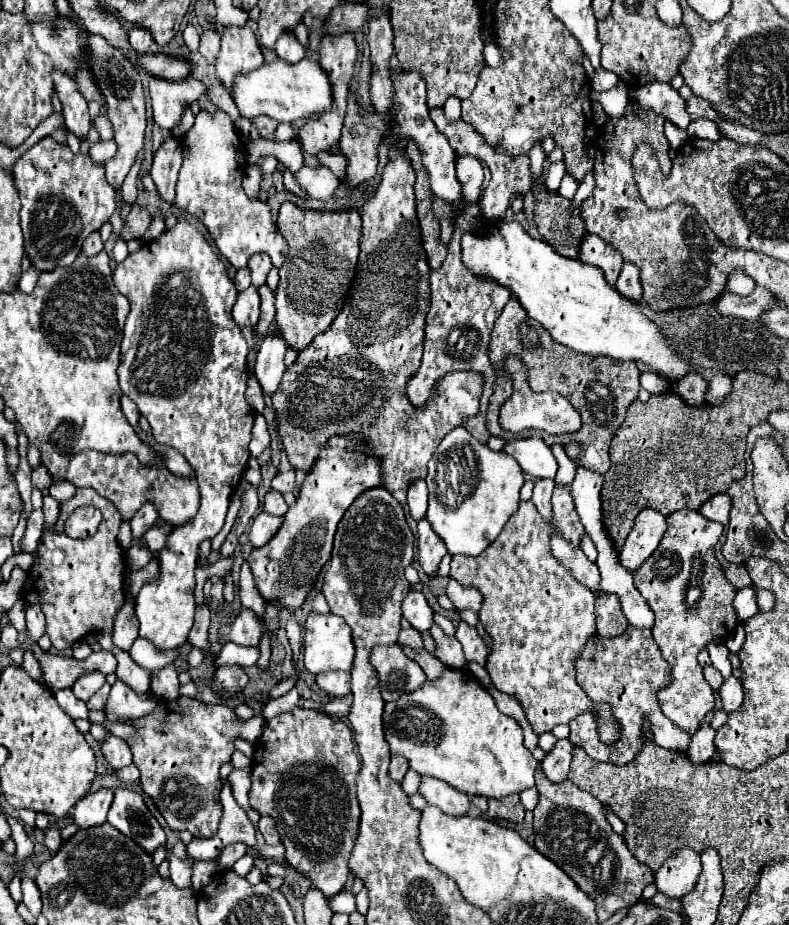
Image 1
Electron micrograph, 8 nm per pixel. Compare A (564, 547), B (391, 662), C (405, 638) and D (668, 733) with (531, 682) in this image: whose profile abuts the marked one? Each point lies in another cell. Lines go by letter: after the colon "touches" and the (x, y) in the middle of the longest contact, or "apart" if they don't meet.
A: touches (565, 567)
B: apart
C: apart
D: touches (594, 701)

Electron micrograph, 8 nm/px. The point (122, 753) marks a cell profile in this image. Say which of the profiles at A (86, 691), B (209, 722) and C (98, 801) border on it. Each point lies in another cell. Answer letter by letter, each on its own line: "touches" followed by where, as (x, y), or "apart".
A: apart
B: touches (130, 751)
C: apart

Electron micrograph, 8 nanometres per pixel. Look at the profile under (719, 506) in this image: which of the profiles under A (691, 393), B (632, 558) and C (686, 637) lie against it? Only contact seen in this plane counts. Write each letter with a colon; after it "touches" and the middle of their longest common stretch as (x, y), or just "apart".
A: apart
B: apart
C: touches (709, 519)

